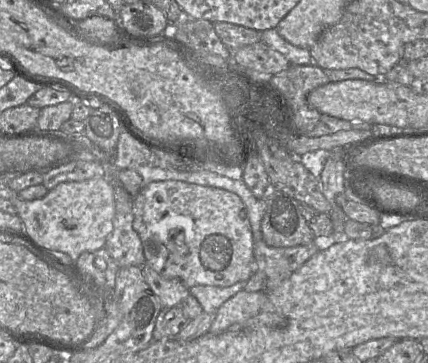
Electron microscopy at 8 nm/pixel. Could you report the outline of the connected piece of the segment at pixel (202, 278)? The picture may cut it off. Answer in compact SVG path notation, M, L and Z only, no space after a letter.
M180 180L153 181L144 186L144 188L142 188L141 191L134 197L133 215L133 227L141 238L146 263L166 278L178 278L188 288L192 288L196 285L229 287L240 281L248 281L255 272L253 235L248 212L241 198L233 192L221 188L204 186Z

